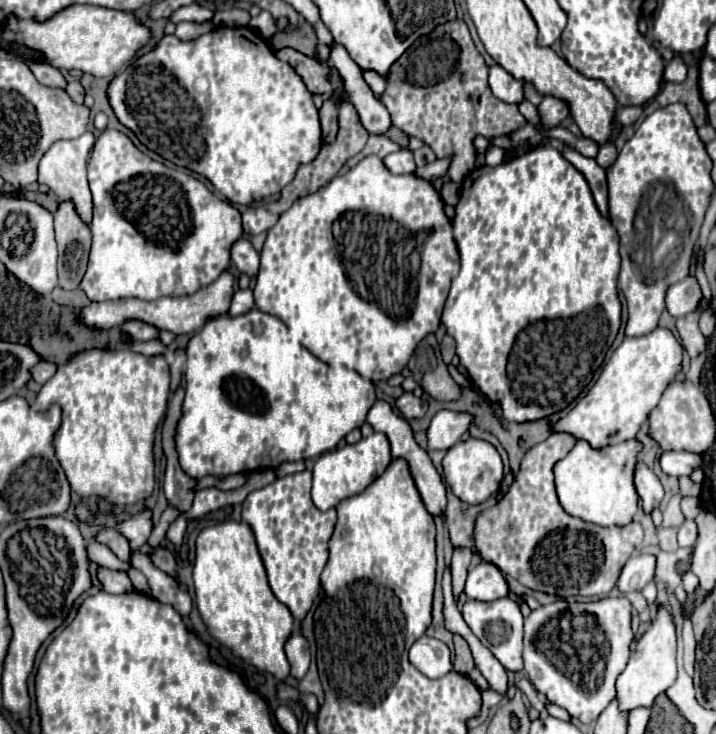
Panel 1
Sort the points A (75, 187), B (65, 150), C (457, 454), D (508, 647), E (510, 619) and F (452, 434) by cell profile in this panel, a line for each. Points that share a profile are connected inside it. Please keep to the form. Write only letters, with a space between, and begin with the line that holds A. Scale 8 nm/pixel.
A B
C
D E
F

